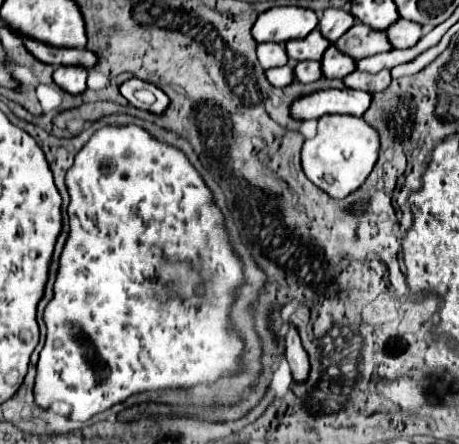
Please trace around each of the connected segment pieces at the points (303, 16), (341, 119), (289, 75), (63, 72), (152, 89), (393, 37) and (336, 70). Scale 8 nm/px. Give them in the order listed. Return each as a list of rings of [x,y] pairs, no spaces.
[[[272,7],[260,13],[250,29],[254,41],[286,43],[290,39],[306,37],[318,25],[318,17],[312,9],[302,7]]]
[[[324,115],[318,119],[318,133],[304,141],[302,169],[306,177],[332,199],[354,193],[370,175],[378,159],[378,133],[358,117]]]
[[[292,63],[284,65],[284,67],[274,67],[274,69],[266,69],[264,71],[266,79],[270,85],[274,87],[286,87],[294,81],[294,73],[292,73]]]
[[[58,67],[52,79],[62,91],[70,95],[80,95],[86,91],[86,73],[88,71],[82,67]]]
[[[128,79],[120,85],[120,93],[126,97],[126,101],[138,109],[146,109],[152,113],[164,113],[168,105],[168,97],[152,83],[142,79]]]
[[[398,19],[396,23],[392,23],[384,33],[386,33],[386,37],[388,37],[388,41],[390,41],[390,45],[394,49],[412,47],[422,37],[420,25],[414,25],[412,21],[402,21],[402,19]]]
[[[328,47],[322,57],[322,77],[328,79],[344,79],[348,73],[354,71],[356,61],[344,53],[340,53],[336,47]]]

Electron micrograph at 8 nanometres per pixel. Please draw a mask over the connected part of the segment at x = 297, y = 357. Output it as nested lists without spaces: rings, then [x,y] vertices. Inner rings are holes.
[[[290,327],[284,335],[284,345],[286,345],[286,361],[290,365],[292,377],[296,383],[306,383],[308,373],[310,373],[310,363],[308,363],[308,353],[304,351],[298,331],[294,327]]]

